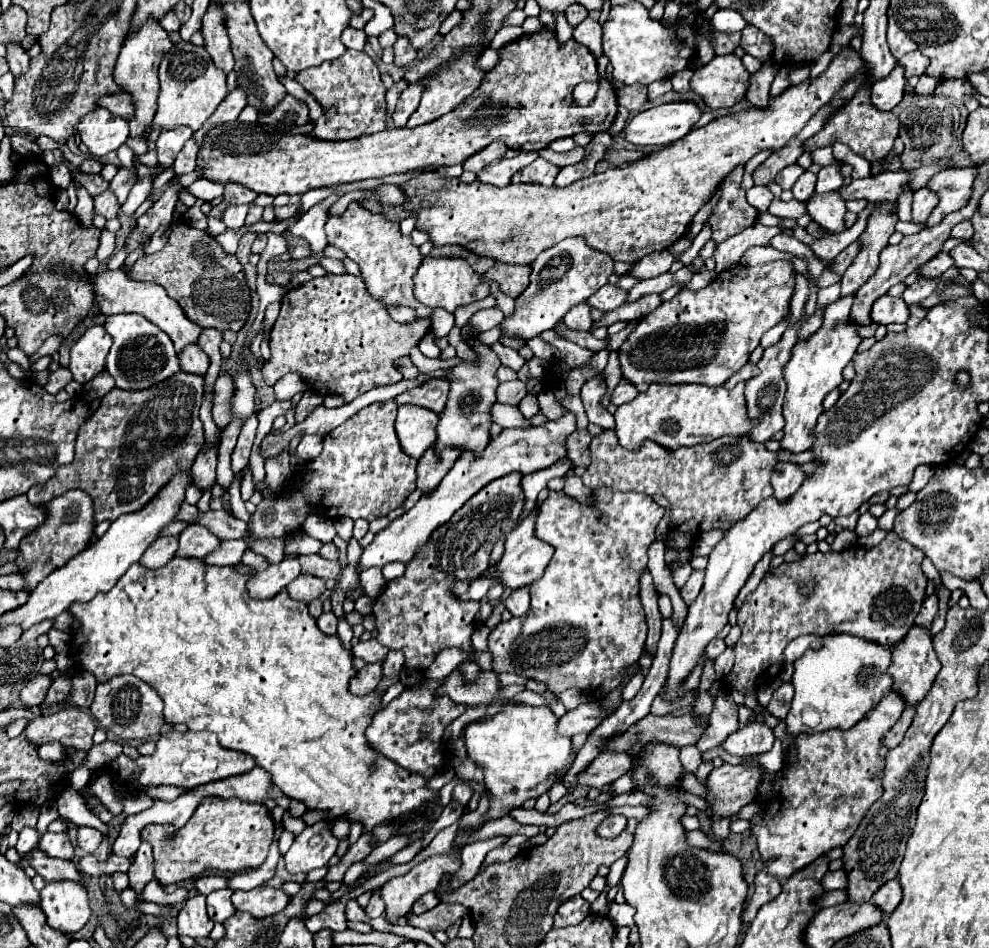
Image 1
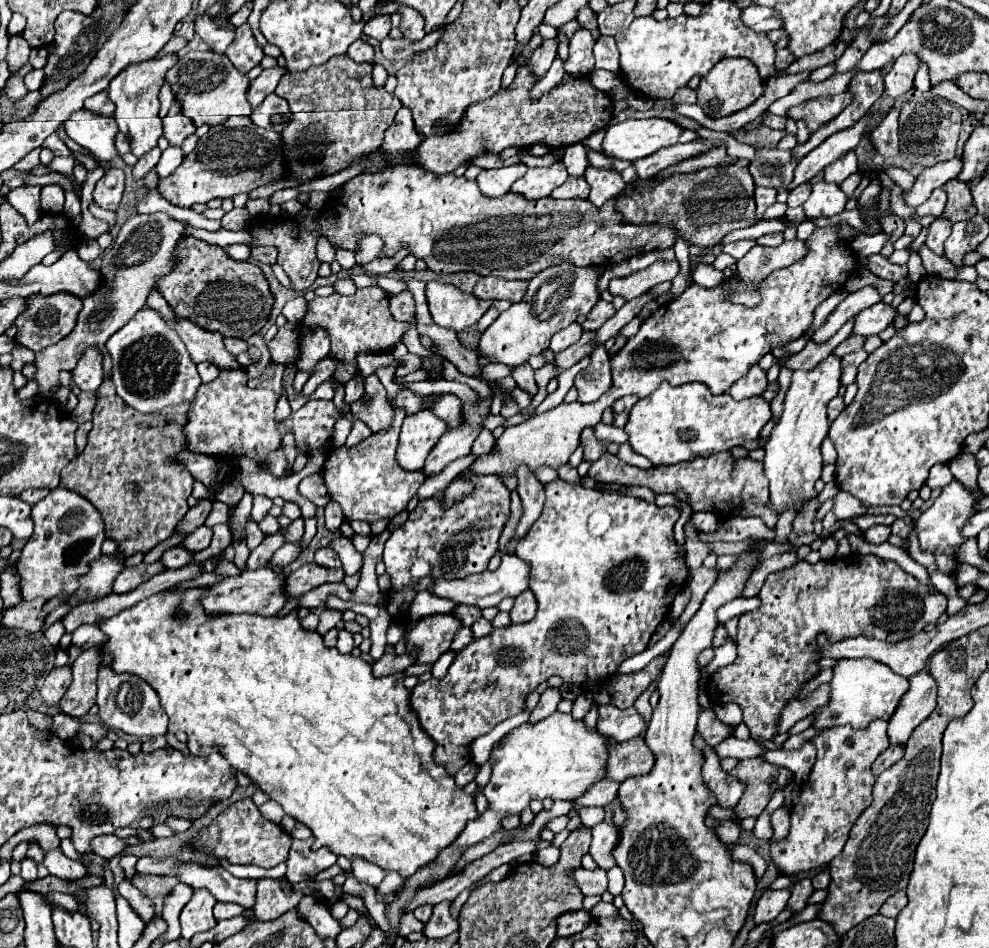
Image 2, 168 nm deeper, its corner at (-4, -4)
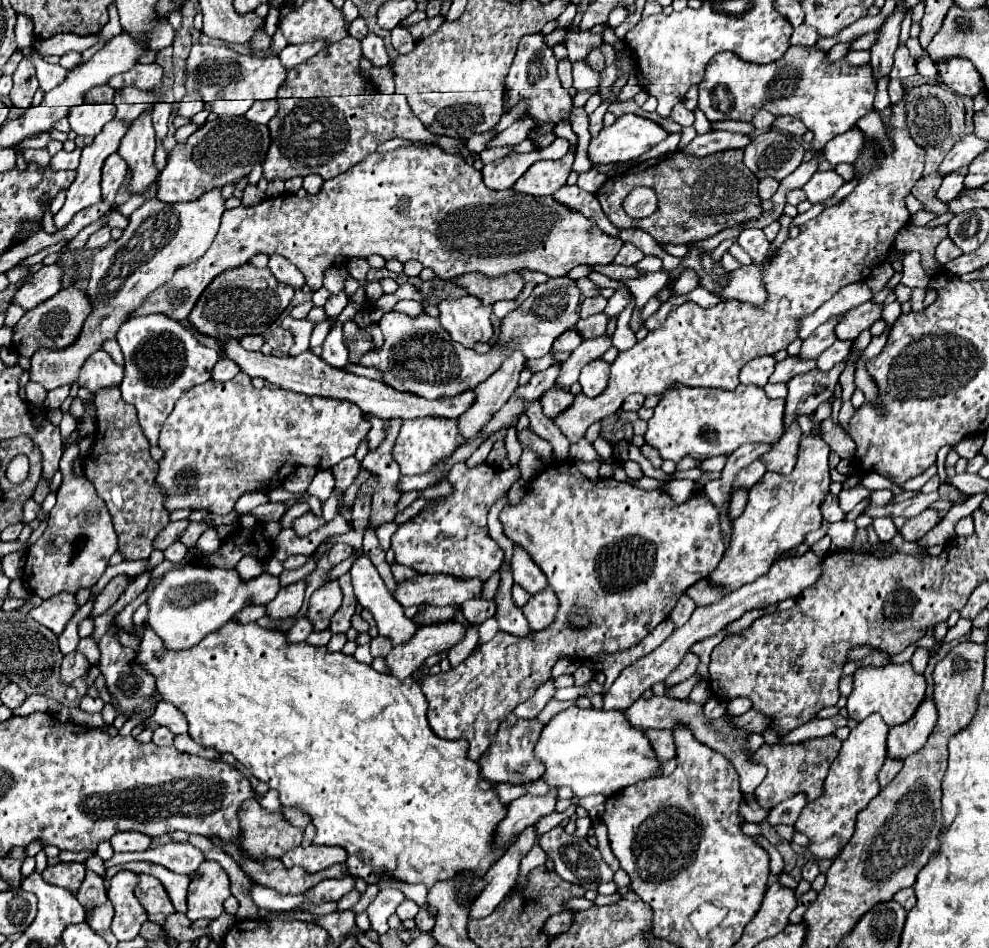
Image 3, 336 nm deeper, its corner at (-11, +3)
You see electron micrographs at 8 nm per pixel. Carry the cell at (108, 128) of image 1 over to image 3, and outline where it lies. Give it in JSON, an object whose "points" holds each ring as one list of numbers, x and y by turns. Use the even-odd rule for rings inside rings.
{"points":[[84,103,68,111,68,121,76,135,96,137,102,127,114,119,114,113,116,107,112,103]]}

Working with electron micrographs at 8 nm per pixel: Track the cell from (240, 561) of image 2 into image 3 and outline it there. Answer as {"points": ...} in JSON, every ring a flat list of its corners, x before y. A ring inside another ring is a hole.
{"points":[[244,557,244,559,240,559,238,561,238,565,236,565,236,571,238,571,238,575,244,579,244,581,248,581,250,577,258,577,264,569,262,569,262,563,260,561,256,561,254,557]]}

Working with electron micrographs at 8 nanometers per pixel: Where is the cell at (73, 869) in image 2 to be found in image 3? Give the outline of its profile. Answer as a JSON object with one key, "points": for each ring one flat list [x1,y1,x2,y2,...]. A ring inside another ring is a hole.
{"points":[[58,863,54,867,46,867,44,873,42,873,44,881,48,881,52,885,66,887,72,893,78,891,84,875,86,875,86,865,84,863]]}

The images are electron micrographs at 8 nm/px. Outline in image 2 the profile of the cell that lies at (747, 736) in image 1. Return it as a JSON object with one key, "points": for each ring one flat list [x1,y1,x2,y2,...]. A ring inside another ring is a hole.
{"points":[[805,742,799,750,765,750,763,754,765,760,777,766,789,768,797,776,797,784,803,784,815,764,815,746,811,742]]}

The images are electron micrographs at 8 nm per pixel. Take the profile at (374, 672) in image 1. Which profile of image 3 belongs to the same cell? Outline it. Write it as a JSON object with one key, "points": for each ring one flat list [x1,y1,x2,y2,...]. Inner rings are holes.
{"points":[[454,621,418,627,418,631,412,635,412,641,392,647,392,651,384,657,388,671,402,681,412,675,426,657,460,643,464,639,464,633,466,629,462,629,462,625]]}

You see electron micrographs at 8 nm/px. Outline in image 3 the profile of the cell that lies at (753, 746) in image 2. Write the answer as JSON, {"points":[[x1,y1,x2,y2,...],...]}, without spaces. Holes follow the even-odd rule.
{"points":[[834,715,834,717,828,717,828,719,812,719,812,721,808,721,808,725,802,725,796,731,780,737,780,745,784,745,784,741,800,743,800,741,806,741,806,739,812,739,812,737,830,735,830,733,834,733,834,729,846,725,846,721,848,719,842,717,842,715]]}

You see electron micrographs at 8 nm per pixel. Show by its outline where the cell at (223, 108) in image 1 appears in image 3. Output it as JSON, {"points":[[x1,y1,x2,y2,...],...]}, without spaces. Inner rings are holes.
{"points":[[312,41,312,43,304,43,304,45,288,45,278,57,280,63,284,65,286,71,290,71,292,67,304,63,306,59,310,59,312,55,316,55,320,49,324,47,322,41]]}

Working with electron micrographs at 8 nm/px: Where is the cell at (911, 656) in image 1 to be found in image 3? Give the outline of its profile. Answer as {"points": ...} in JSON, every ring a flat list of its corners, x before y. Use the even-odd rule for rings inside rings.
{"points":[[924,697,924,701,920,703,920,709,916,709,912,721,906,721,904,725,898,725,898,727,890,727,888,757,904,759,908,755,916,753,924,745,928,735,932,733,936,719,938,719,938,713,936,713,934,699]]}

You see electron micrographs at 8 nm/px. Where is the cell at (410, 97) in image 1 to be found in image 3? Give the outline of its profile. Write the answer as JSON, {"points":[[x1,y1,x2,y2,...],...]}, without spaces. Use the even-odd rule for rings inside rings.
{"points":[[404,145,382,155,368,155,360,167,354,165,346,173,324,181,320,193,314,197,306,195,304,199,298,199,286,193,276,199,268,197,254,207,240,205,226,211,222,215,220,231,208,251,198,261,180,267,172,281,156,289,134,315,166,313,176,321,186,319,200,293,216,275,248,263,248,259,256,253,278,253,286,257,302,271,306,285,316,291,322,287,324,271,334,263,336,255,350,259,370,257,376,253,384,259,398,259,402,263,418,259,440,279,452,279,470,271,480,271,488,277,500,277,520,269,540,271,548,277,560,277,582,263,612,263,622,245,622,239,606,235,594,221,588,221,582,217,582,213,560,205,554,197,528,197,516,193,514,189,492,191,484,185,482,173,468,165,462,157,444,153,438,145]]}

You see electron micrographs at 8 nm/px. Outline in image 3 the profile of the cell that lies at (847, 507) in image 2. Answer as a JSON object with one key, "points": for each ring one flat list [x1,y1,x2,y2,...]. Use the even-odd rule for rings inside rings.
{"points":[[880,489,880,491,870,491,870,495,866,497,866,501,870,505,888,505,894,501,894,493,890,489]]}

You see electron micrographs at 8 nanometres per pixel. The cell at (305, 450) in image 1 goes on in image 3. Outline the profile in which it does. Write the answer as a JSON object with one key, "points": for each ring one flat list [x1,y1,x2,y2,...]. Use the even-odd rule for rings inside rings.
{"points":[[362,553,360,557,354,559,354,565,352,565,352,569,350,569,350,575,352,575,352,585,354,585,356,599,358,599,358,603,360,603,364,609,368,609,368,611,374,615,376,627,378,627,380,635,392,639,394,645,400,645,400,643,408,641,408,639,416,633,418,627,414,625,412,619,408,619,408,617,404,615,402,605,388,593,388,589,386,589,382,577,378,575,376,567,372,565,372,561,370,561,370,557,368,557,366,553]]}

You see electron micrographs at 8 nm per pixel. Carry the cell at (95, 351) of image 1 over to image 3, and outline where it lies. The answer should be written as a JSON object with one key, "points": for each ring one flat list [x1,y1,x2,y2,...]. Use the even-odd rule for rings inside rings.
{"points":[[100,349,92,353,92,357,88,357,88,361,82,365,78,383,82,387,88,387,92,393,96,393,102,387,120,385,122,377,124,377,124,369,118,367,112,361,112,357]]}

